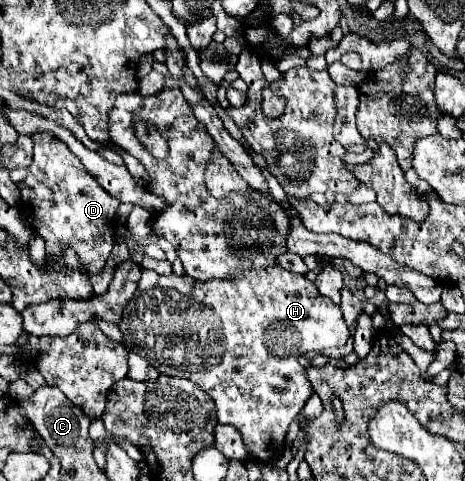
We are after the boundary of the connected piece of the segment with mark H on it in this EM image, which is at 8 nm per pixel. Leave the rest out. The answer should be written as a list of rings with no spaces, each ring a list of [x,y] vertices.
[[[281,267],[243,271],[233,279],[213,279],[209,283],[195,281],[187,275],[159,275],[143,269],[141,283],[129,307],[125,307],[125,319],[121,319],[119,329],[123,331],[125,345],[141,353],[161,375],[191,379],[207,391],[217,403],[219,423],[237,427],[249,455],[261,463],[277,455],[289,423],[313,395],[313,387],[299,357],[327,347],[341,347],[351,335],[339,305],[323,297],[307,277]]]

